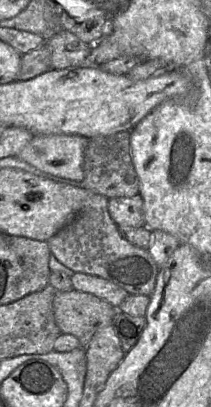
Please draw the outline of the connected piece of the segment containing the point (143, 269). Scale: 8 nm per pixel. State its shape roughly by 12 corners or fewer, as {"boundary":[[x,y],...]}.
{"boundary":[[92,194],[47,241],[75,273],[151,296],[159,268]]}

